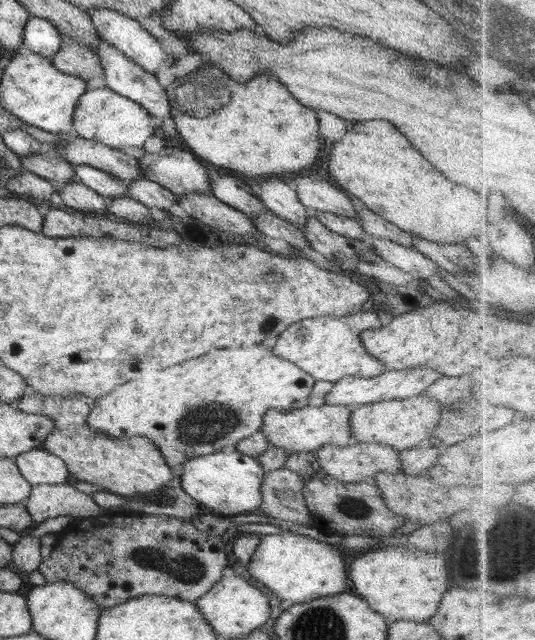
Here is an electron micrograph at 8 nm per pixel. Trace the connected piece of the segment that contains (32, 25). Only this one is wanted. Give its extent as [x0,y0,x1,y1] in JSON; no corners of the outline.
[23,16,62,58]

